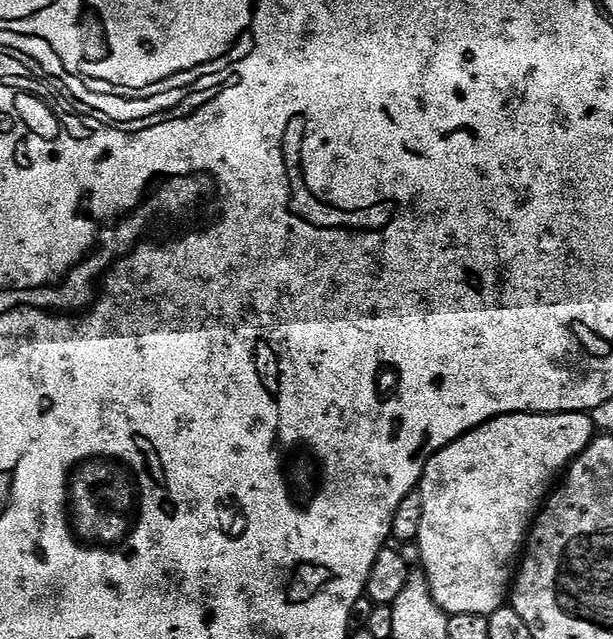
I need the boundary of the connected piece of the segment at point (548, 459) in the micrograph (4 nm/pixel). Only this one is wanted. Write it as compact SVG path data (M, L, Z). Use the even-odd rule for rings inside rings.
M563 411L557 415L499 415L430 457L418 488L422 497L422 529L418 542L430 593L449 616L462 613L489 616L505 606L514 583L518 556L540 508L557 480L592 444L596 434L591 414L582 411Z

